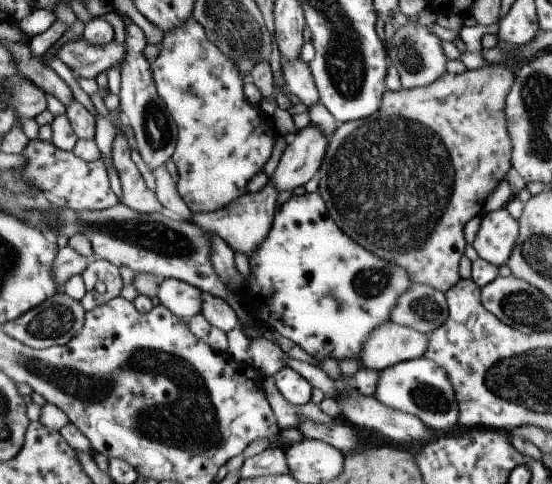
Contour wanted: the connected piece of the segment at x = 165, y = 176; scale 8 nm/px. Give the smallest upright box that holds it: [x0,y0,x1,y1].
[152,163,193,221]

